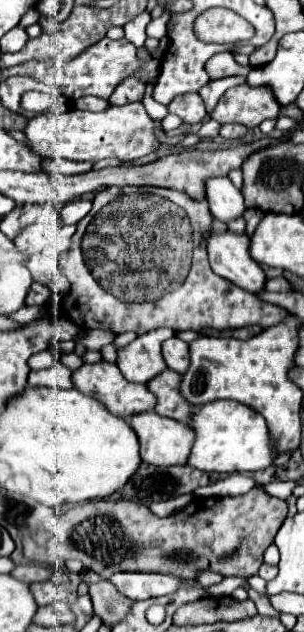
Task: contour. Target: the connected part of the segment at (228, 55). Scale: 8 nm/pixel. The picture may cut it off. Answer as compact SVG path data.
M224 52L212 56L206 62L206 72L210 74L210 78L225 78L228 76L244 76L246 77L252 70L252 66L241 66L238 64L231 52Z

